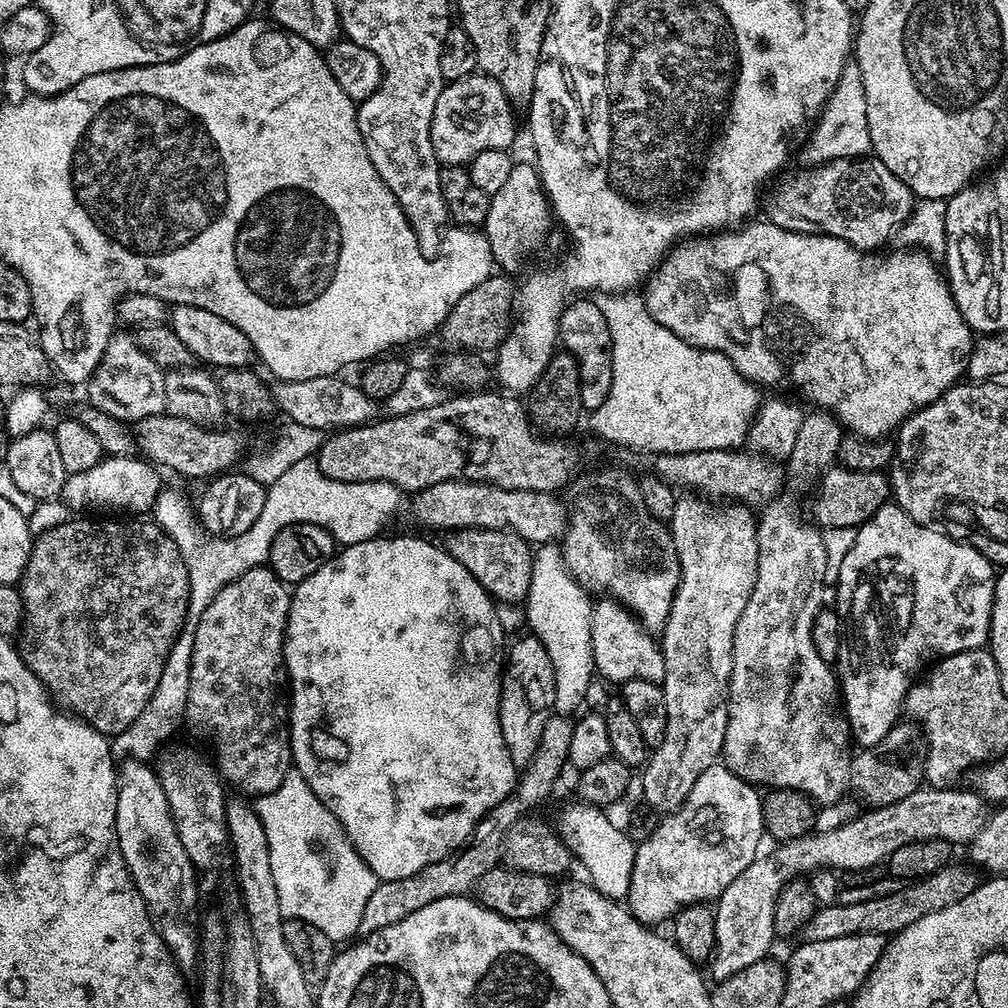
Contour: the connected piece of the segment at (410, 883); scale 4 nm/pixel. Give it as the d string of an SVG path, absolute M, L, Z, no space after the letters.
M492 832L479 836L477 835L467 846L453 852L451 856L438 862L430 862L430 866L422 866L422 870L418 870L418 874L410 874L410 878L377 883L374 894L370 896L370 902L366 902L360 932L367 934L382 926L402 922L406 914L414 914L414 910L422 910L422 906L430 906L430 902L438 902L438 898L469 893L475 887L478 878L482 878L482 874L486 874L497 863L498 849L502 844L501 837L496 837Z

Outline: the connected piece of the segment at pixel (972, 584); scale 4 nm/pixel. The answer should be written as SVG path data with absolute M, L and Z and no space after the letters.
M892 502L877 509L864 524L856 528L856 532L853 548L842 562L839 581L844 586L845 594L852 599L856 652L841 651L838 679L853 741L861 749L866 749L881 744L892 733L901 719L908 692L929 661L959 652L973 652L989 643L996 576L994 565L982 558L971 543L959 544L951 540L944 530L920 523Z

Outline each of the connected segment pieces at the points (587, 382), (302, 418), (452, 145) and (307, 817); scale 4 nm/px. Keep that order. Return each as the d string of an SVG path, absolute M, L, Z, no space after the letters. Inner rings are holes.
M583 298L576 301L558 316L558 340L563 351L576 361L581 409L595 410L602 406L611 388L611 338L606 319L593 302Z
M339 375L305 380L276 380L270 388L275 407L288 415L291 423L320 427L325 430L345 430L363 425L372 415L373 401L369 400L355 383L347 384Z
M473 74L466 80L447 83L435 101L431 120L431 145L437 161L445 167L467 165L475 156L486 149L509 149L514 140L513 111L501 87L483 74Z
M290 770L286 774L286 778L282 782L282 786L278 786L278 790L274 790L265 796L255 797L254 809L257 817L261 820L262 830L266 834L266 842L268 843L268 853L270 854L270 870L274 874L274 886L278 886L278 902L282 914L290 919L302 919L302 914L310 912L312 906L320 904L324 898L328 900L330 896L326 896L326 892L322 894L320 890L330 890L334 884L340 884L340 880L344 880L344 872L348 874L348 864L342 856L354 856L355 848L348 842L348 837L344 834L344 827L338 822L338 818L334 818L334 814L330 814L330 810L319 800L314 794L314 790L310 790L308 783L300 777L299 772ZM328 824L338 826L338 832L332 832L332 826L328 828Z

